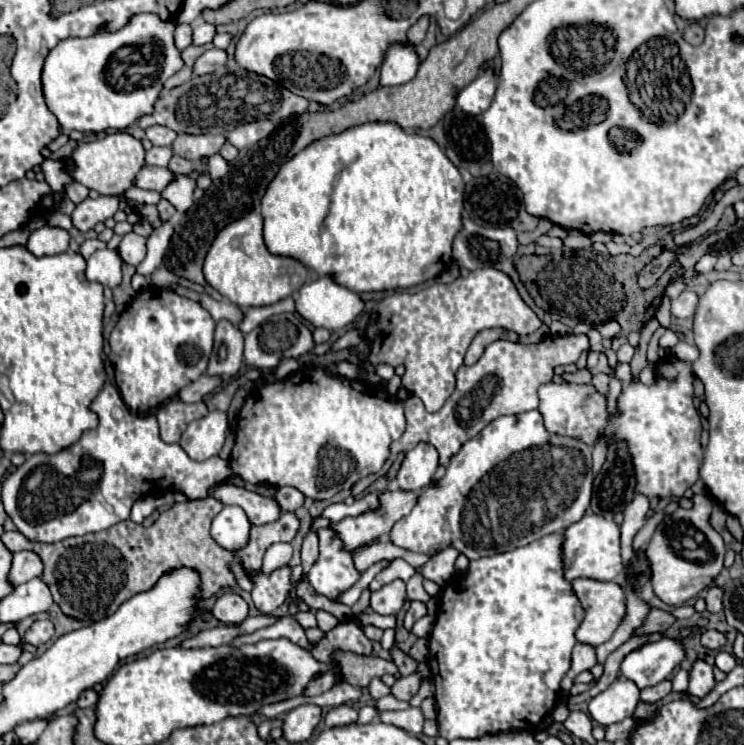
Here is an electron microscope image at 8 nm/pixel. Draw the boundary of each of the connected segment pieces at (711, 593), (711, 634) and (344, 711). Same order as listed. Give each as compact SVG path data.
M711 587L705 595L705 605L707 605L707 611L709 613L719 613L721 611L721 597L723 597L723 591L719 587Z
M703 631L701 643L703 643L707 649L719 649L719 647L725 643L725 637L723 637L719 631Z
M339 705L331 709L325 715L325 725L327 727L339 727L339 725L351 725L357 721L357 709L351 705Z

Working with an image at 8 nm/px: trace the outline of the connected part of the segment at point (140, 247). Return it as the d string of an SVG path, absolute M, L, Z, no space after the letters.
M127 233L121 239L121 243L117 247L117 253L125 263L137 267L145 259L145 243L147 243L145 237L141 237L137 233Z

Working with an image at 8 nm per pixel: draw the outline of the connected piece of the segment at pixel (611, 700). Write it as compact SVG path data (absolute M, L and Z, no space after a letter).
M621 675L599 695L589 701L591 717L601 725L619 723L625 717L633 717L633 711L639 701L639 687Z

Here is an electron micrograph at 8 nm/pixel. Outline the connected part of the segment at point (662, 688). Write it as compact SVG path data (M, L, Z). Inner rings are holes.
M671 681L657 683L657 685L653 685L653 687L645 687L645 689L641 691L641 699L643 699L645 703L657 703L657 701L661 701L669 691L671 691Z

